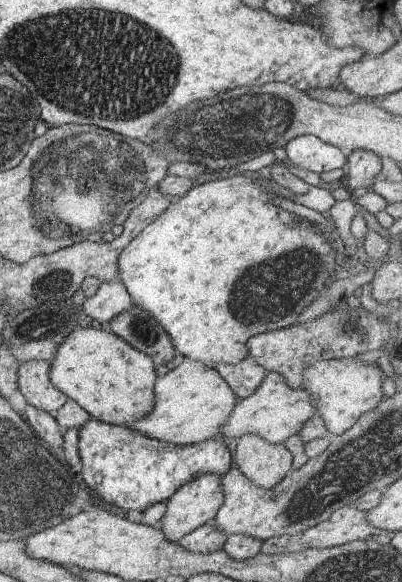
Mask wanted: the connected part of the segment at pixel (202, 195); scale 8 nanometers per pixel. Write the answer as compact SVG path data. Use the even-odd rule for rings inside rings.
M243 173L233 175L228 178L217 178L201 185L195 185L189 192L179 199L176 199L169 205L169 208L143 232L139 233L124 249L119 256L119 276L118 279L123 280L127 288L127 292L131 295L134 304L141 306L145 312L149 312L161 326L163 330L169 334L174 348L179 350L186 359L199 360L204 366L215 367L219 363L226 365L235 365L241 363L243 359L249 356L247 341L259 334L277 329L284 329L294 325L297 320L297 306L307 302L307 294L309 294L309 304L314 302L322 294L323 290L330 284L327 281L334 281L335 270L339 268L335 262L335 248L333 244L325 238L325 232L310 222L307 218L300 218L295 213L288 212L274 204L275 196L279 196L281 189L275 184L269 188L257 184L255 175Z

